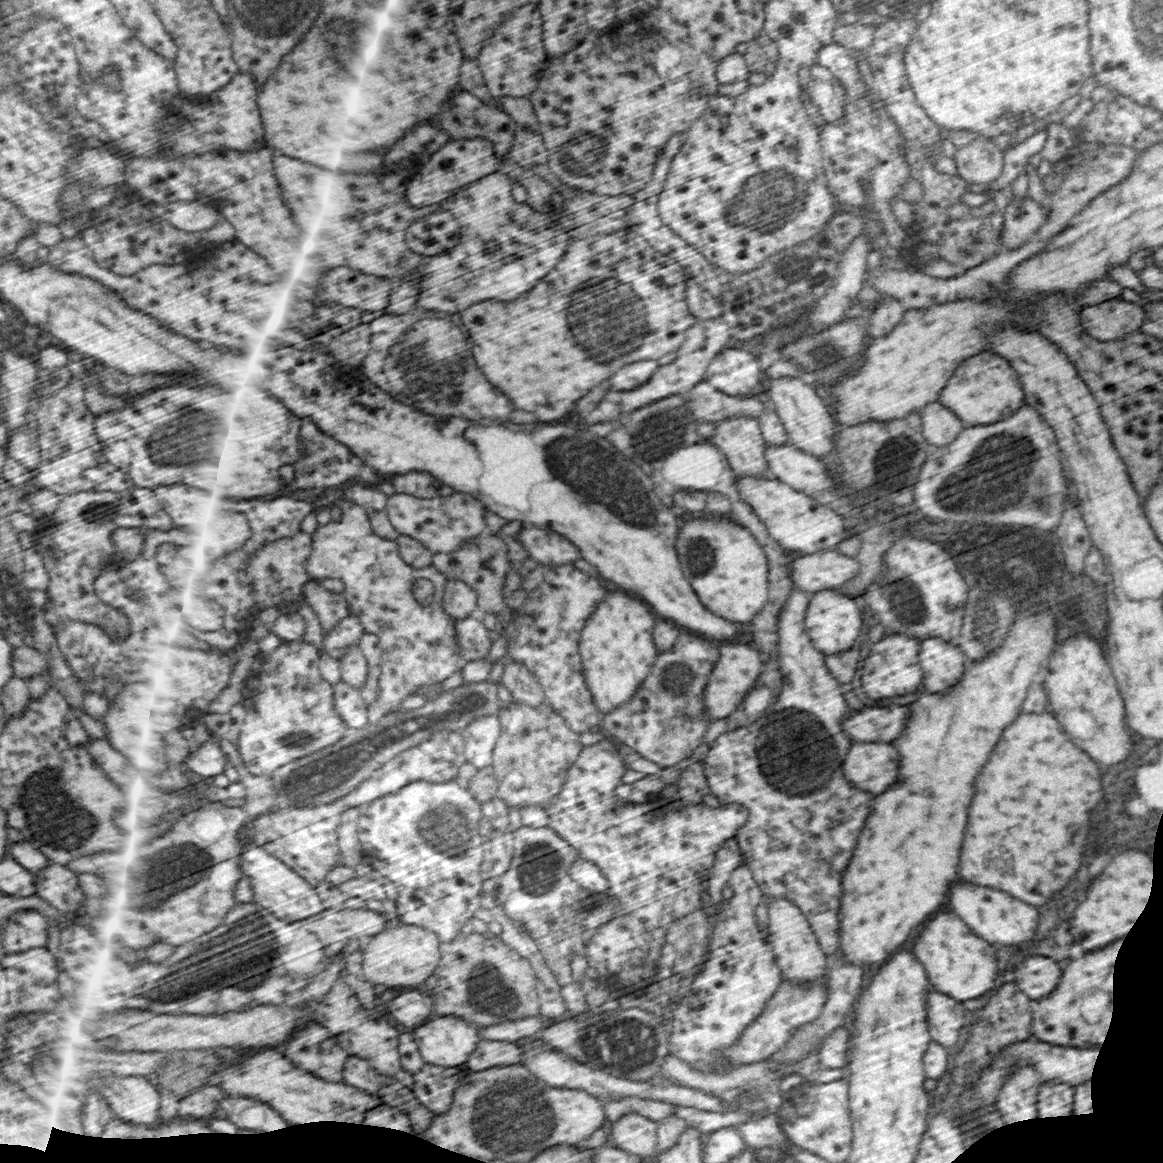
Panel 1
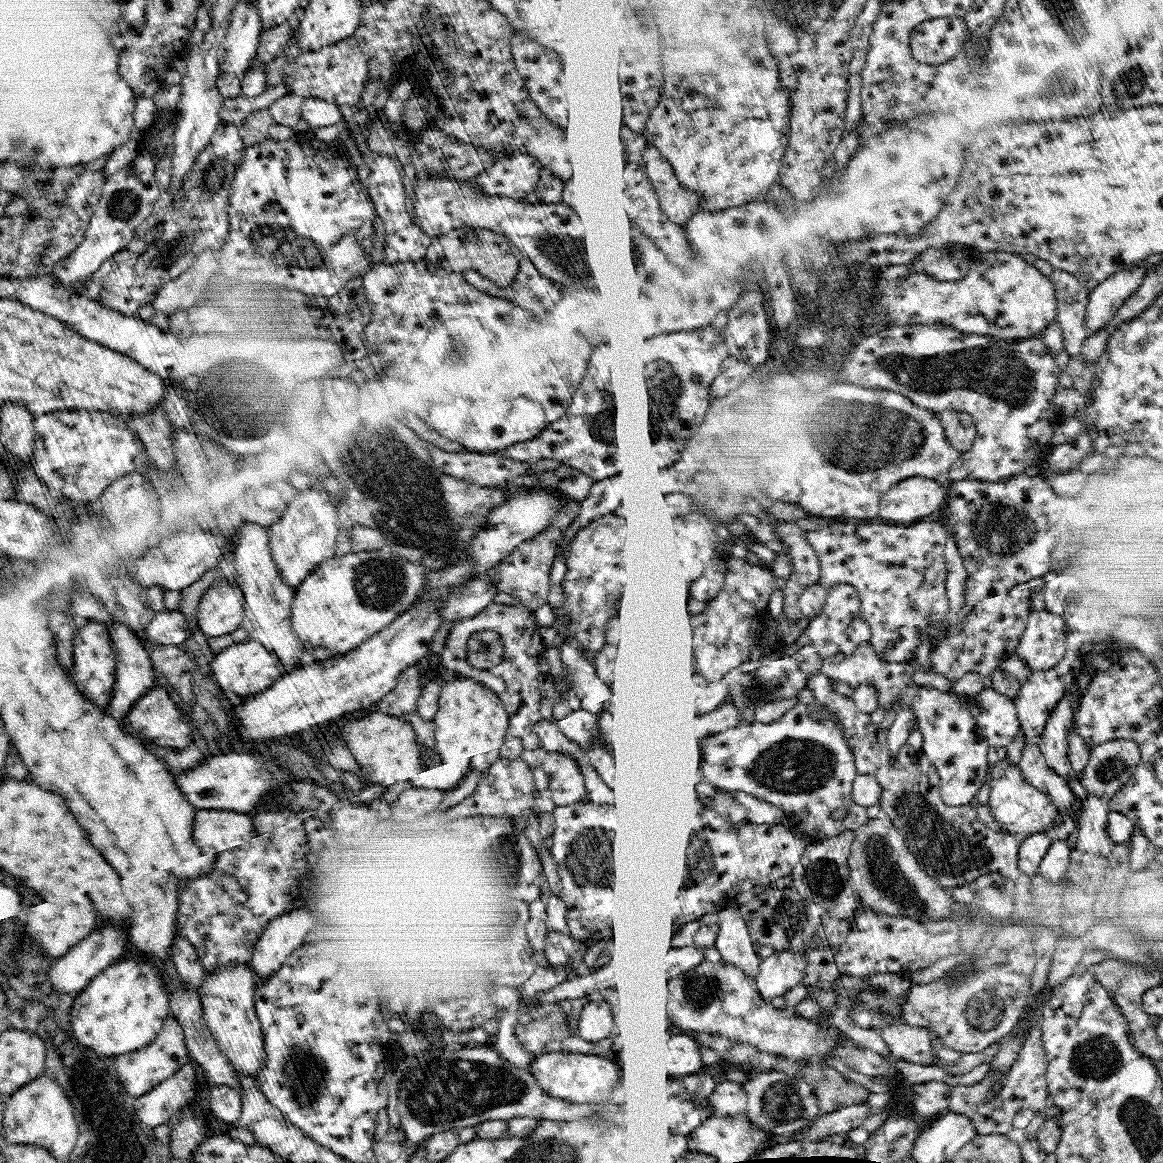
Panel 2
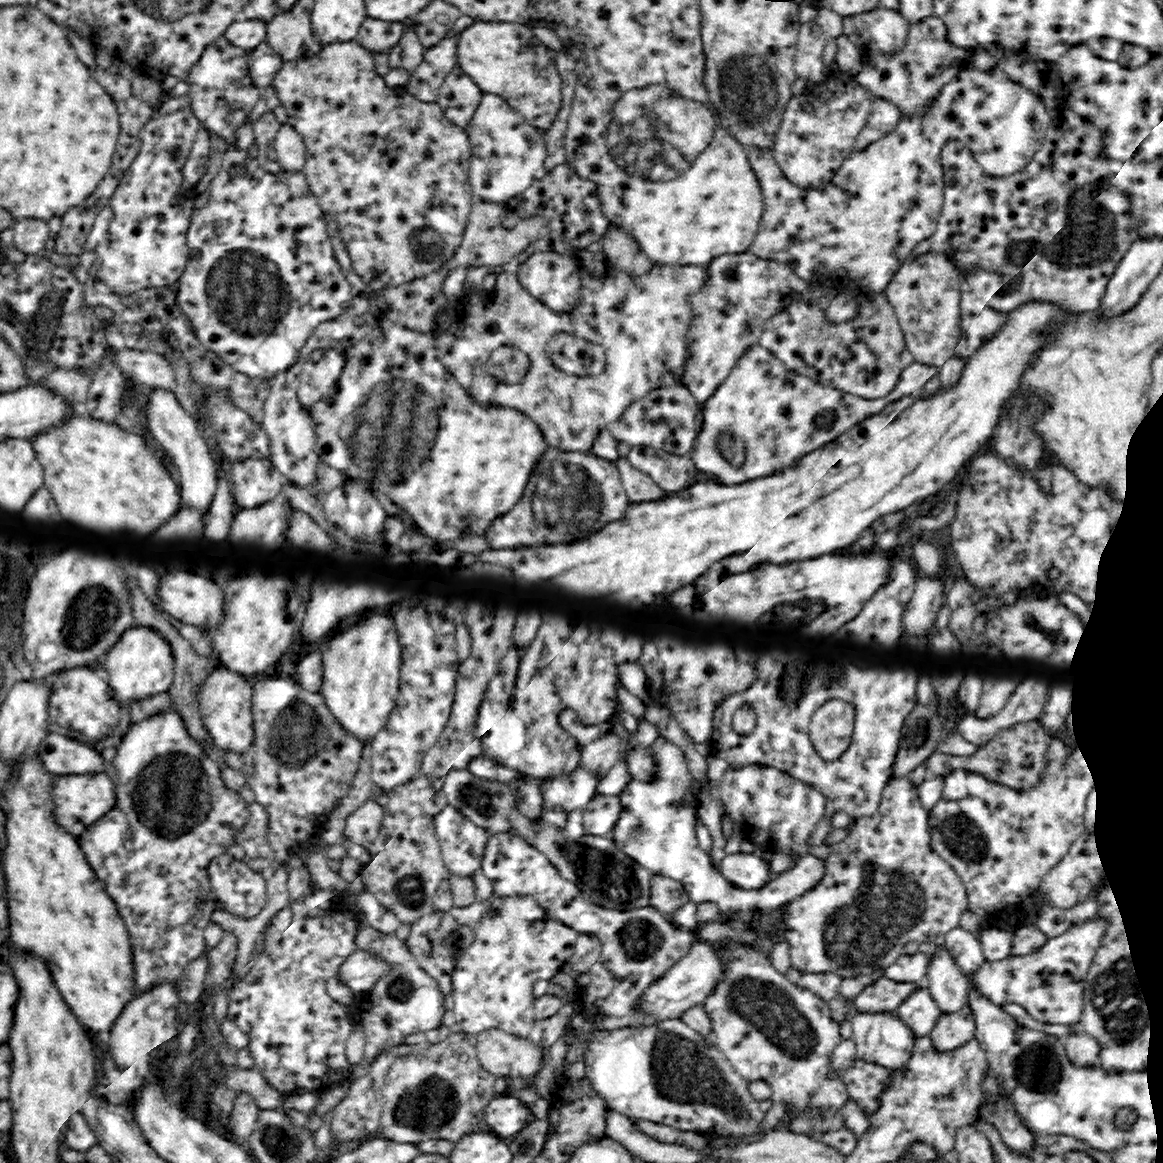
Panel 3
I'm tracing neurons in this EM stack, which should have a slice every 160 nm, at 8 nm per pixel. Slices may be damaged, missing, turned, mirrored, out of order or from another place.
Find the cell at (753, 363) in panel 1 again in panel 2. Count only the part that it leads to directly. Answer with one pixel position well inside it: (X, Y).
(339, 395)

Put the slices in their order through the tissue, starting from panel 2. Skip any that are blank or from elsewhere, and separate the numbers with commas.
2, 1, 3

